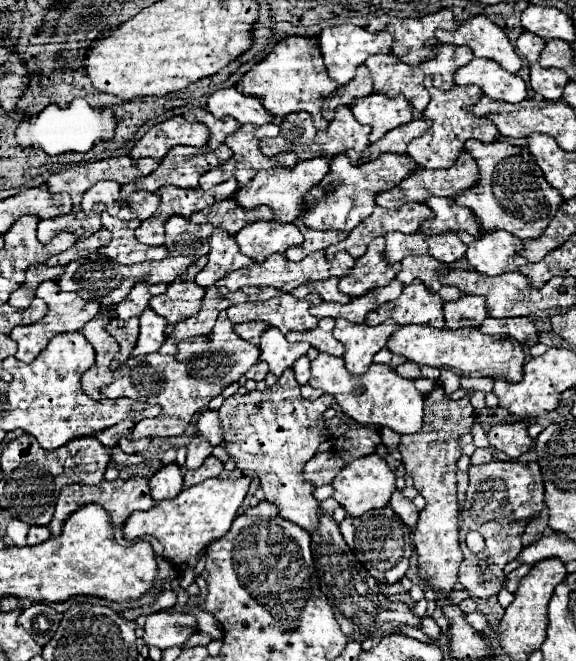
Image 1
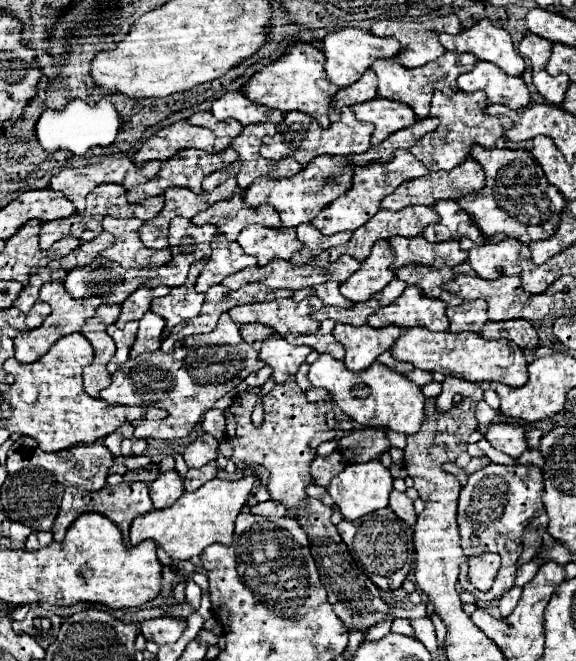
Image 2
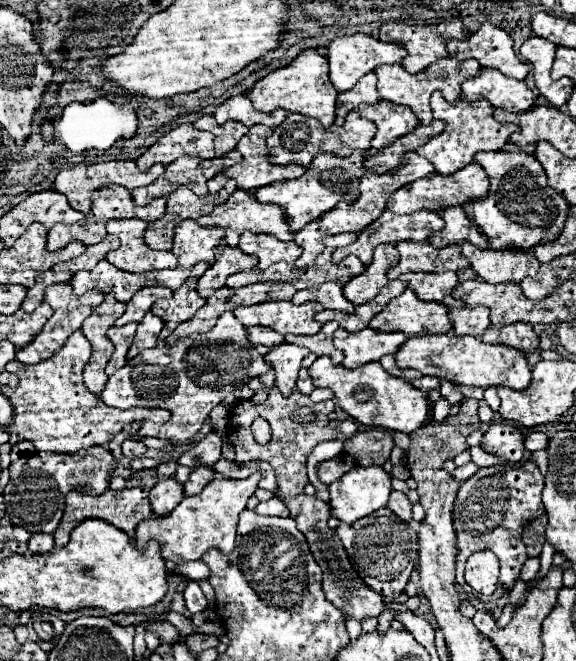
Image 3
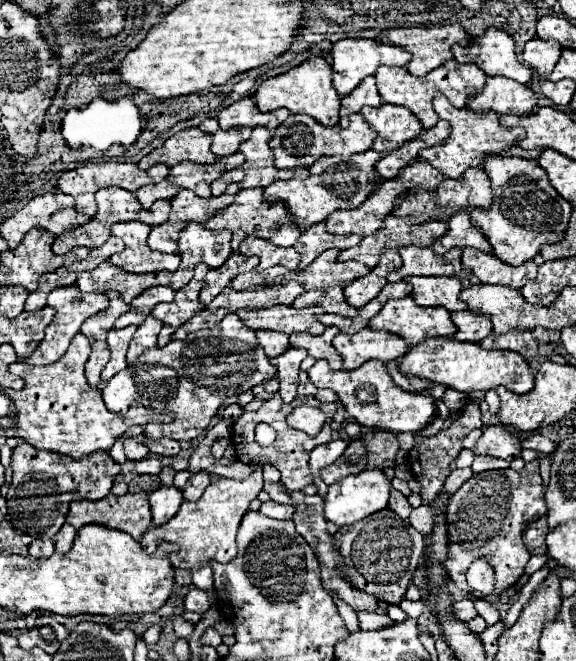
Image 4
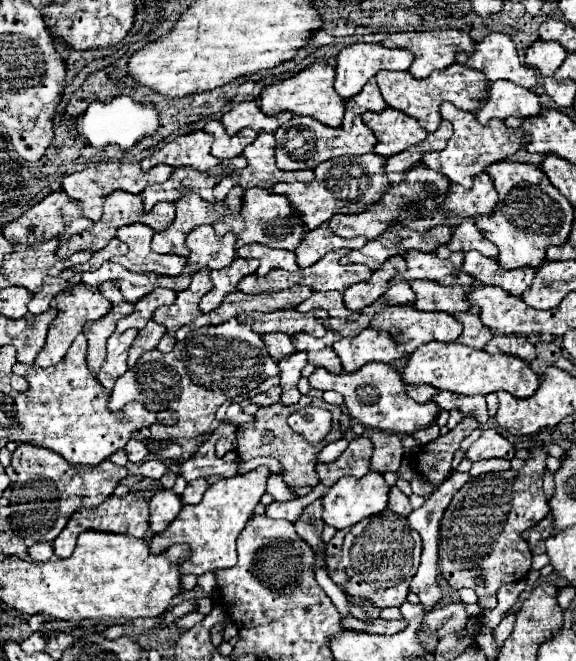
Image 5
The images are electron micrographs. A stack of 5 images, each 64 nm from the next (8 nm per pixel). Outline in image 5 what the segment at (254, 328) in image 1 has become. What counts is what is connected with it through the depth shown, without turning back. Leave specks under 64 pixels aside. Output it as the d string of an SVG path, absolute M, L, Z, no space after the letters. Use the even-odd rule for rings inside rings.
M276 332L276 334L264 334L262 340L264 340L264 344L266 344L268 354L270 354L276 362L282 360L284 356L296 352L294 346L292 346L292 342L290 342L290 338L288 338L288 334L280 334L280 332Z

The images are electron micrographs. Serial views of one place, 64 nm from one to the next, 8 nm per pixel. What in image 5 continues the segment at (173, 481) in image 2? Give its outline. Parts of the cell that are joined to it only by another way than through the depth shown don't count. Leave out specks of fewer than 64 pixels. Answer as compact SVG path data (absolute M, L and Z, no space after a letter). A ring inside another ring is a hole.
M158 490L150 498L150 532L158 534L162 532L180 512L182 500L174 490Z

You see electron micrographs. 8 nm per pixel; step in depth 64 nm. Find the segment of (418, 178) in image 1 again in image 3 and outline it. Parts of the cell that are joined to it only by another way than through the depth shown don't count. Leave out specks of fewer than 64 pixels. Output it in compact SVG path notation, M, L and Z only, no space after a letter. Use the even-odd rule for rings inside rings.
M476 162L460 168L458 172L454 174L448 174L448 176L442 176L438 172L434 172L434 176L426 176L426 178L420 178L412 184L406 184L404 188L396 190L388 202L386 202L386 208L396 212L396 214L408 214L408 212L416 212L420 208L426 208L426 210L438 210L438 208L446 208L446 206L452 206L452 204L464 204L468 200L474 200L474 198L480 198L480 196L486 196L488 192L488 176L484 172L484 168Z

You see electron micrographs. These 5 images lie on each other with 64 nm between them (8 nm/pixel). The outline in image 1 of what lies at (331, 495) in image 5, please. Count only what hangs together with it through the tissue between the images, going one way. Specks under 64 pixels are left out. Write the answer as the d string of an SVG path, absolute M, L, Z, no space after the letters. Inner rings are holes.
M370 454L370 456L362 456L346 464L338 472L338 476L332 480L332 486L334 486L332 498L336 498L346 508L348 514L360 516L368 510L384 508L390 502L390 496L396 490L396 476L378 454Z

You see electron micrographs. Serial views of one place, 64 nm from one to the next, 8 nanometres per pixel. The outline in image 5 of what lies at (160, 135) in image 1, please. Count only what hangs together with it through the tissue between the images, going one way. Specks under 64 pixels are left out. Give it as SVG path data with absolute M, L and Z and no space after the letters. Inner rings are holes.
M196 130L196 132L184 134L184 136L176 136L166 146L156 150L152 156L146 156L140 162L140 166L146 172L156 164L168 164L174 168L192 166L192 168L204 172L204 170L220 164L220 160L210 154L210 146L212 146L212 134Z

